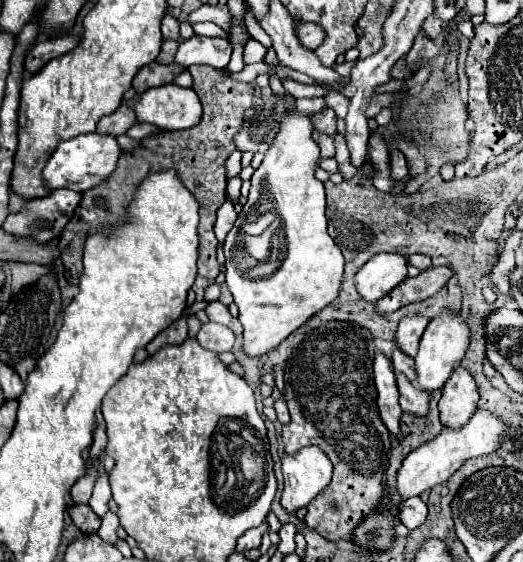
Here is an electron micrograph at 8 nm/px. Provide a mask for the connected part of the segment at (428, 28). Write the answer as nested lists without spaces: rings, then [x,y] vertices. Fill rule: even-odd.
[[[428,16],[428,18],[424,20],[424,24],[422,24],[422,32],[424,32],[430,40],[436,40],[436,38],[440,36],[440,32],[442,32],[440,20],[436,20],[436,16]]]

